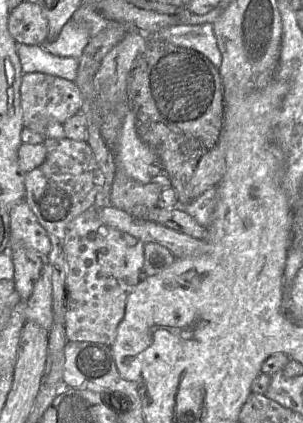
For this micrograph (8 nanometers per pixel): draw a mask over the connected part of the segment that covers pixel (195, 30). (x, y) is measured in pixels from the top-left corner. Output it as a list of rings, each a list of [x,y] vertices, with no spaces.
[[[212,23],[180,24],[165,28],[149,36],[156,36],[175,46],[198,51],[206,56],[216,68],[221,67],[222,54],[218,47]]]

